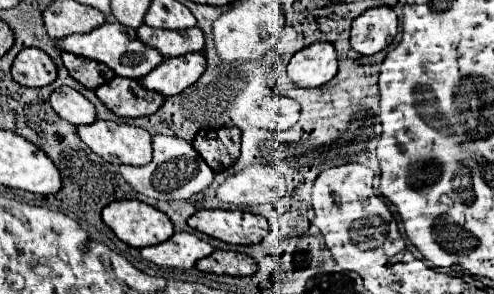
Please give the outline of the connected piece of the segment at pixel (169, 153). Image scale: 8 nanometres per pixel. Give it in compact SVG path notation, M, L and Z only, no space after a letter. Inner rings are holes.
M153 136L153 160L145 166L119 166L121 176L129 186L149 198L157 200L187 200L193 194L205 190L211 182L215 172L205 164L205 160L195 152L191 144L181 138L171 136Z

